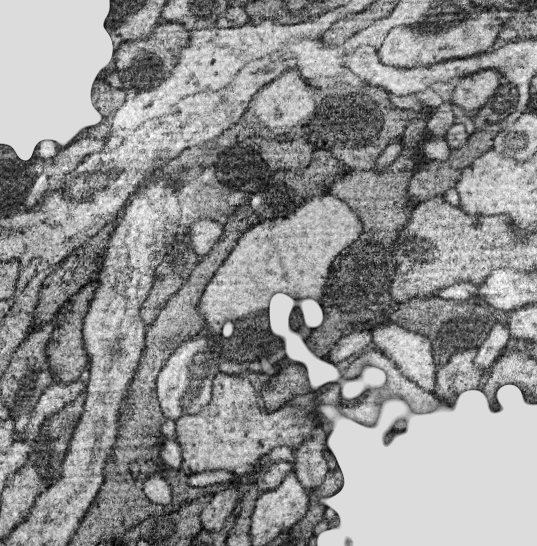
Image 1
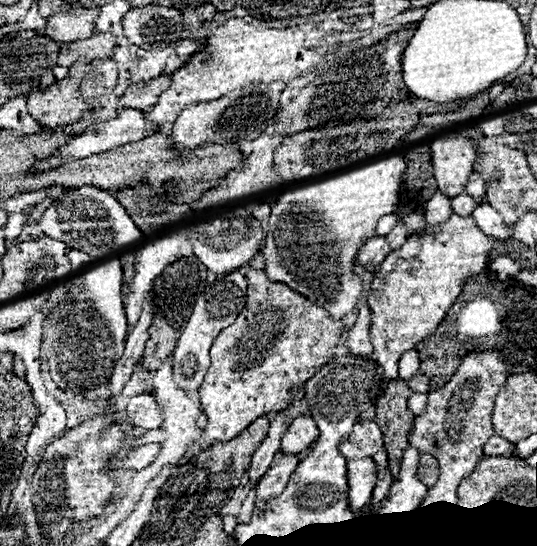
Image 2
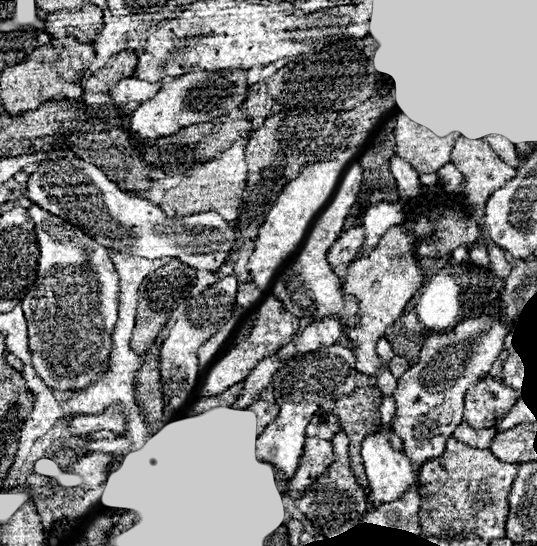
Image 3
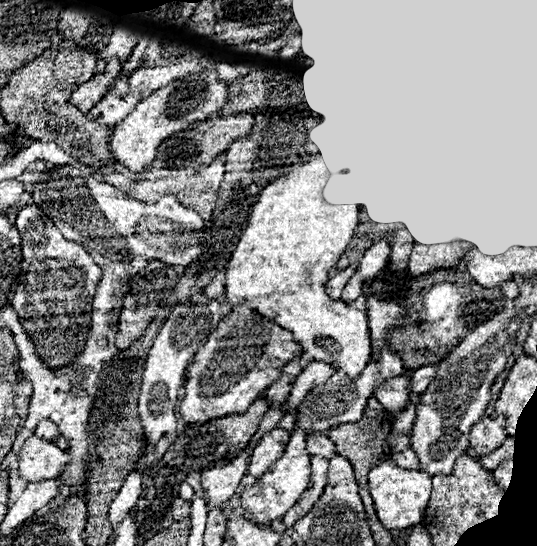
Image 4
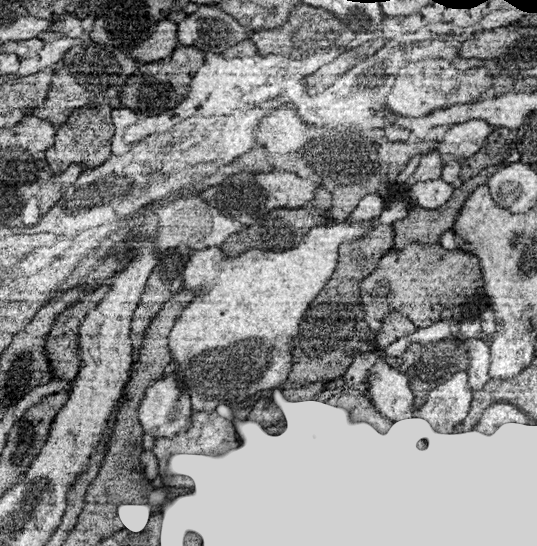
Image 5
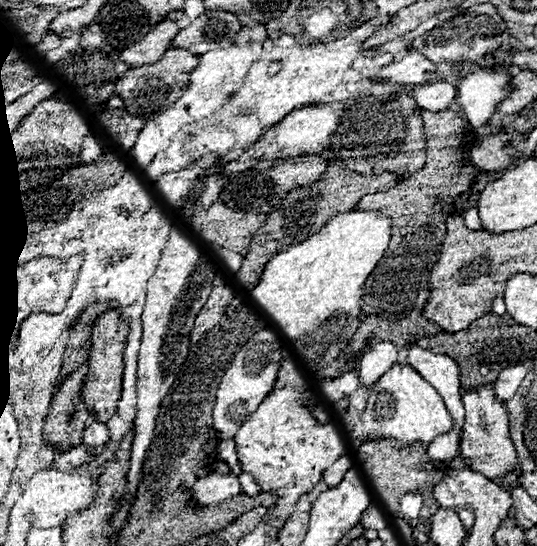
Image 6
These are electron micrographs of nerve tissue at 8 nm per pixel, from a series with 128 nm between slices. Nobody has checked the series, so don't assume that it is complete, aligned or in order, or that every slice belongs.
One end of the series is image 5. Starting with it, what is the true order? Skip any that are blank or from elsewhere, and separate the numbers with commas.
5, 1, 6, 4, 3, 2

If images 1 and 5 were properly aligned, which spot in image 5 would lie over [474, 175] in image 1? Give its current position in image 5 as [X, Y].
[467, 218]

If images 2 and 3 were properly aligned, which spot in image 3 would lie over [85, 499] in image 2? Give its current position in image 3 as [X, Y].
[74, 499]

